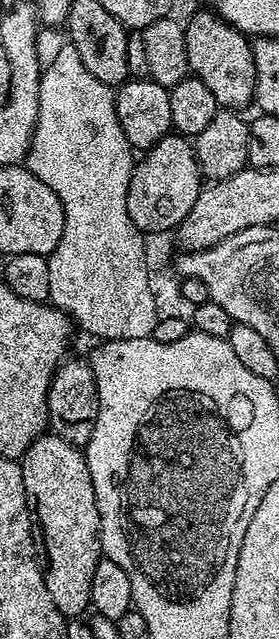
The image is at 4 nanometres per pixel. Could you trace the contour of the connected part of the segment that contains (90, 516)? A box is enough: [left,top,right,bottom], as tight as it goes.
[21,431,101,618]

